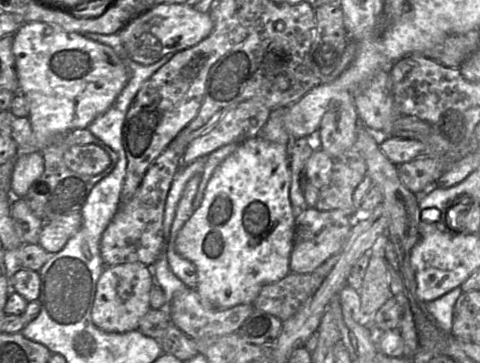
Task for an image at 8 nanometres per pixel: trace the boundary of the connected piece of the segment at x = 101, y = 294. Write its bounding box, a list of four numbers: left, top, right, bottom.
[91,262,152,333]

